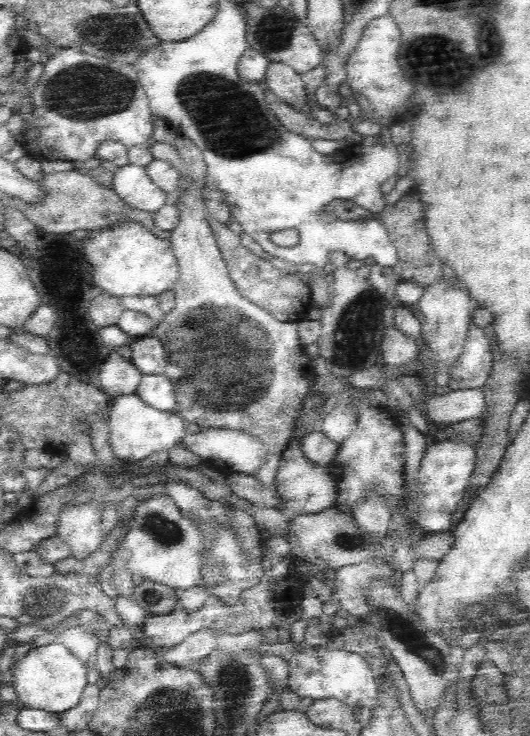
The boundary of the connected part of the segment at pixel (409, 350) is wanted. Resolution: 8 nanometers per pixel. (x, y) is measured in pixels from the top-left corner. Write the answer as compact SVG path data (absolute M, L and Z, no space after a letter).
M391 324L386 327L382 342L381 353L382 363L390 366L406 366L416 356L419 356L420 346L416 340L402 332L397 326Z

